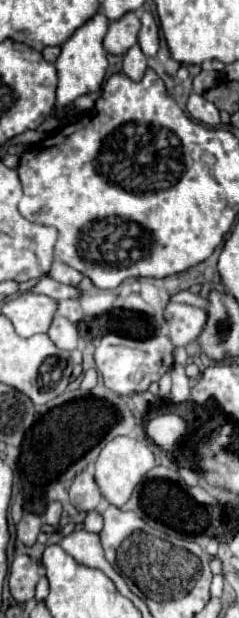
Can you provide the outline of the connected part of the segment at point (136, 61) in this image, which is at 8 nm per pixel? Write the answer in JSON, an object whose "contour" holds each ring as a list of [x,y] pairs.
{"contour":[[[134,45],[134,47],[130,47],[128,51],[126,51],[126,55],[124,55],[124,73],[130,77],[130,79],[134,79],[134,81],[140,81],[142,79],[142,75],[144,75],[144,71],[146,71],[146,55],[140,51],[140,47],[138,45]]]}

